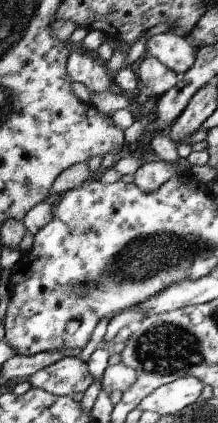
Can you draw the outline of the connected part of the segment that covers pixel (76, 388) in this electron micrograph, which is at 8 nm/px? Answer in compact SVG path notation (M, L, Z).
M62 357L29 377L32 387L71 397L82 394L95 381L87 362L79 357Z

